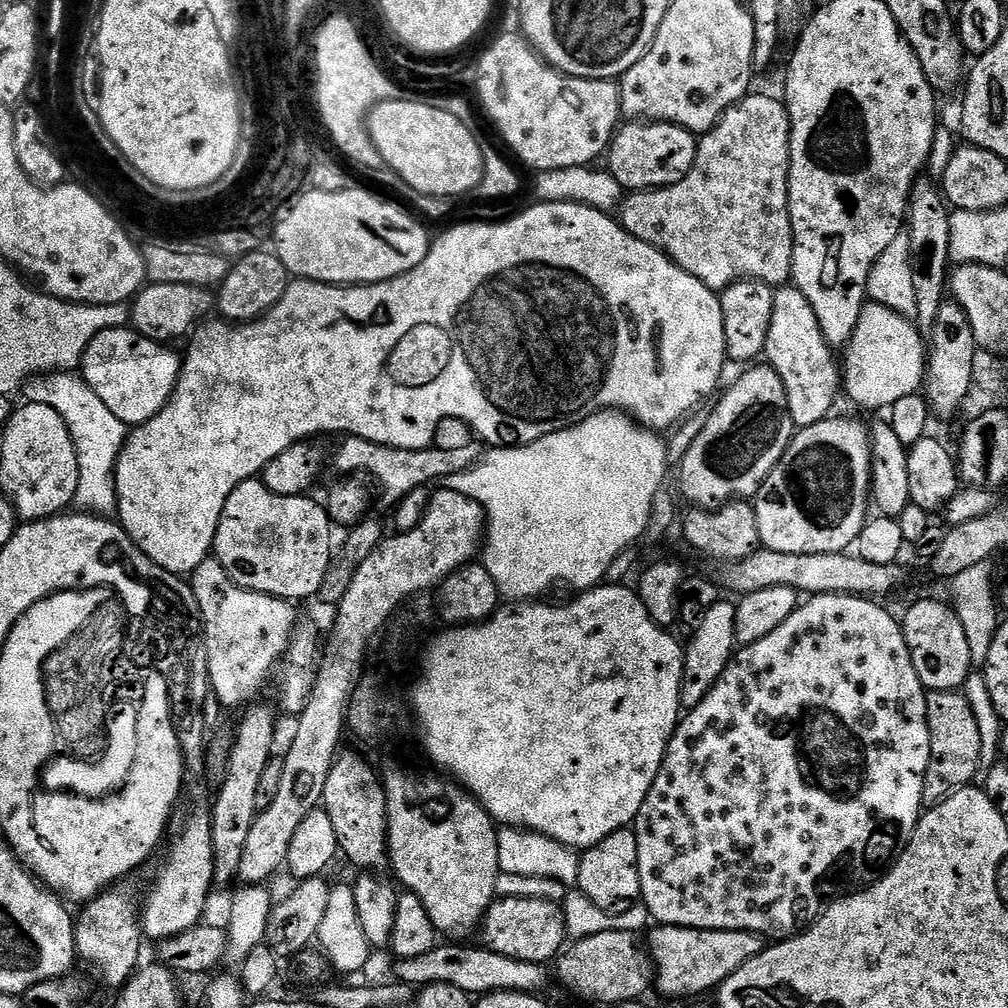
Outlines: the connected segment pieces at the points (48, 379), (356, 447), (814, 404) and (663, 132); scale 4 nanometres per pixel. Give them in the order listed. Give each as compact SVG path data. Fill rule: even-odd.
M60 370L55 374L45 375L43 378L32 378L27 381L27 399L34 404L45 404L54 410L66 422L66 430L70 430L70 438L74 442L74 450L78 454L78 490L75 503L81 509L92 514L110 514L116 508L116 461L120 458L120 449L126 439L126 425L110 412L105 402L102 402L94 390L81 379L79 375L69 374Z
M345 439L345 444L336 452L336 468L340 472L369 472L380 483L384 496L391 502L399 502L411 494L416 488L431 485L431 480L447 481L455 472L467 472L473 464L481 459L481 449L475 452L452 452L452 456L444 456L431 448L422 450L402 450L387 448L369 440Z
M795 286L777 287L774 295L776 301L770 318L770 330L766 334L763 355L768 356L767 363L776 371L778 378L782 378L782 386L788 399L786 411L789 421L797 429L809 428L819 420L829 419L831 412L828 411L831 410L832 403L836 400L836 391L840 392L842 388L842 372L838 367L838 362L836 366L836 360L832 357L833 349L824 337L824 331L820 329L820 323L810 302L806 302L806 298Z
M636 122L633 128L621 127L606 153L607 171L629 193L669 188L686 179L696 164L698 136L682 126L667 122Z

